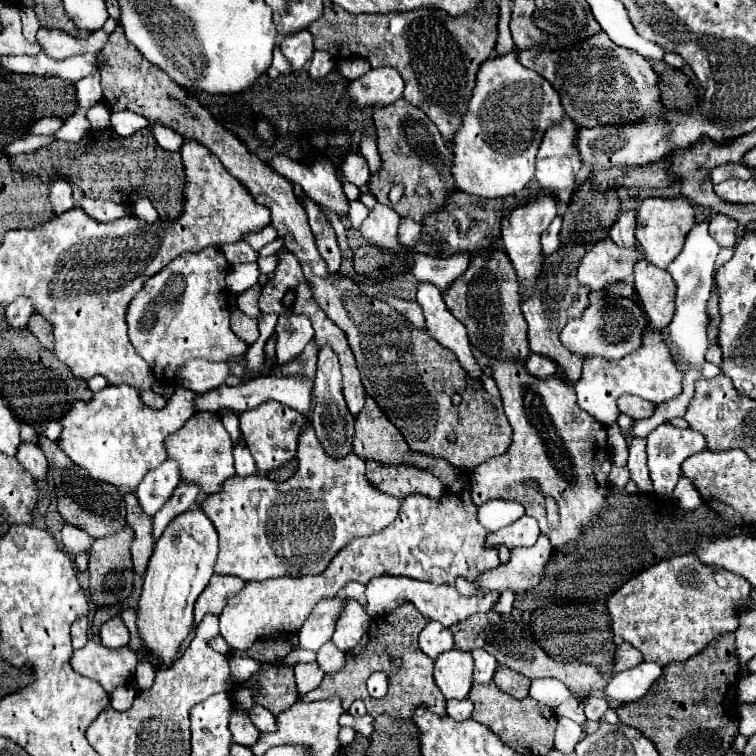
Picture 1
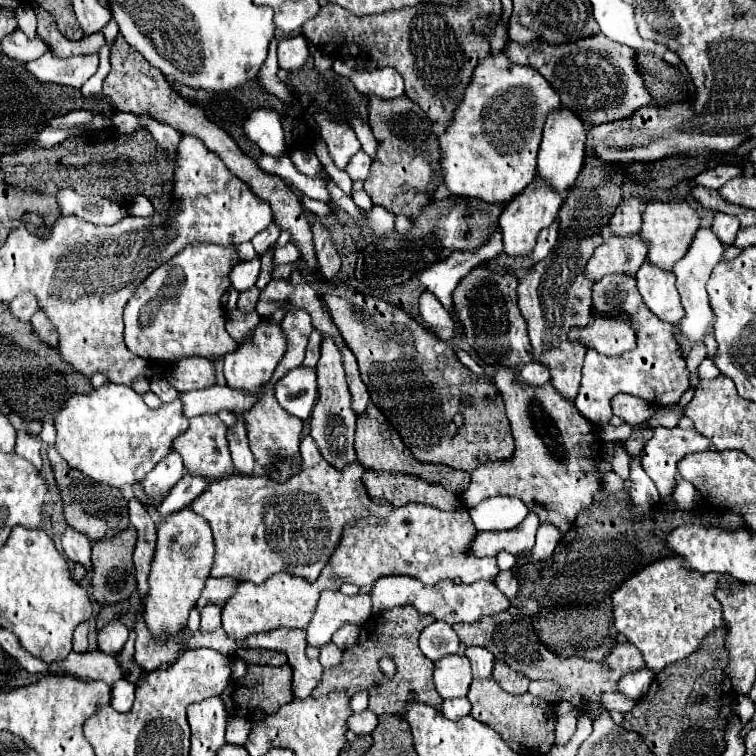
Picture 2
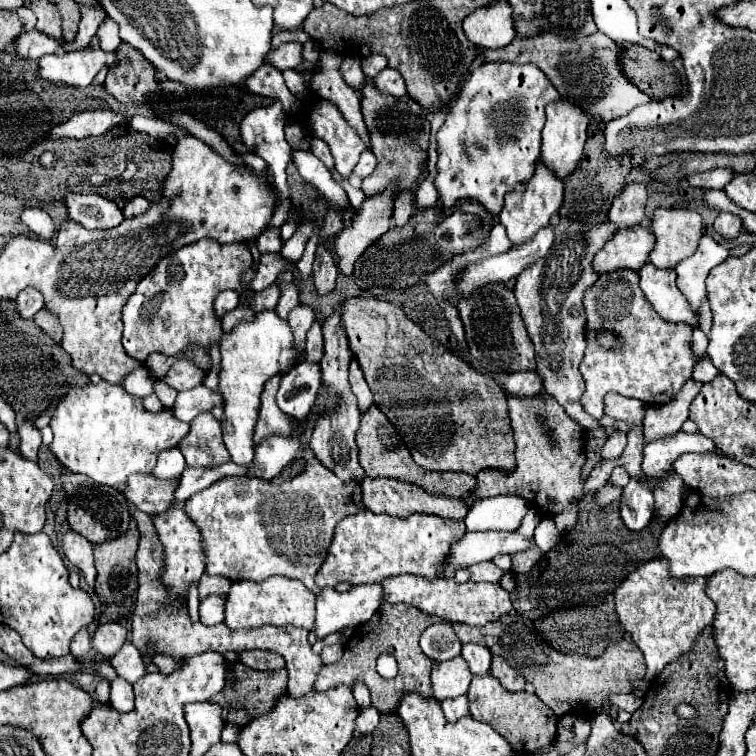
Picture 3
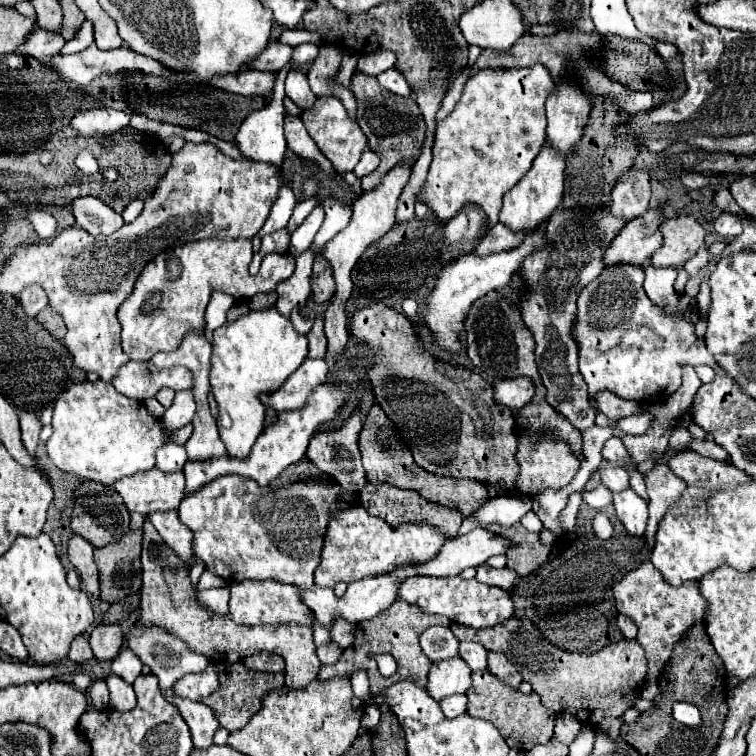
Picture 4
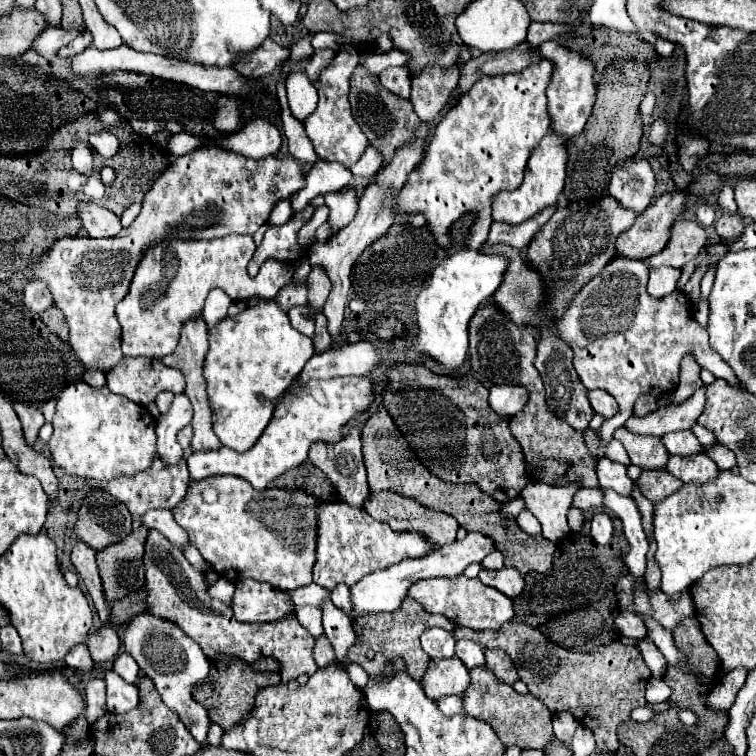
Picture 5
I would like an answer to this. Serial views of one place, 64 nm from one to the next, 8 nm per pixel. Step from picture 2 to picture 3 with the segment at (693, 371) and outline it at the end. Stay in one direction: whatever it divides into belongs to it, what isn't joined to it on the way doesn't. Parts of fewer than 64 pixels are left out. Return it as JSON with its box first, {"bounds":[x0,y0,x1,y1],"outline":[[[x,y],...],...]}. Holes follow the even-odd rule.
{"bounds":[692,328,708,363],"outline":[[[700,328],[694,329],[692,334],[692,351],[696,356],[696,363],[706,357],[707,346],[708,339],[706,335],[700,330]]]}

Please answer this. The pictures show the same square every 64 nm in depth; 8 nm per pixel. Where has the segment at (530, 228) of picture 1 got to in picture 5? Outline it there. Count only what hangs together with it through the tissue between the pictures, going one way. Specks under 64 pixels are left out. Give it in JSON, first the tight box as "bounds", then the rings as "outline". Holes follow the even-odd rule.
{"bounds":[492,128,568,226],"outline":[[[550,128],[548,134],[540,140],[540,144],[530,152],[522,186],[512,192],[500,192],[492,198],[492,220],[508,222],[508,224],[516,226],[516,224],[522,224],[524,220],[532,218],[546,206],[556,204],[556,200],[564,188],[564,180],[566,180],[566,160],[568,160],[566,140]]]}

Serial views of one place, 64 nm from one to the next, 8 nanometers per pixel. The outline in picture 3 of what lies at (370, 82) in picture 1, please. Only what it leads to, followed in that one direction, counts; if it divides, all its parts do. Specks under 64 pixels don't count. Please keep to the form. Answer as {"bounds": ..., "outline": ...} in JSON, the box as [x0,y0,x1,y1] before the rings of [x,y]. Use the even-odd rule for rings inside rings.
{"bounds":[342,56,406,98],"outline":[[[348,56],[344,58],[342,62],[342,74],[344,74],[344,80],[352,86],[352,88],[360,88],[362,82],[364,82],[364,74],[362,74],[362,68],[360,68],[360,60],[354,58],[354,56]],[[384,68],[376,78],[374,78],[376,86],[380,92],[386,92],[386,94],[392,94],[396,98],[400,96],[406,96],[406,84],[404,84],[404,78],[398,70],[394,68]]]}

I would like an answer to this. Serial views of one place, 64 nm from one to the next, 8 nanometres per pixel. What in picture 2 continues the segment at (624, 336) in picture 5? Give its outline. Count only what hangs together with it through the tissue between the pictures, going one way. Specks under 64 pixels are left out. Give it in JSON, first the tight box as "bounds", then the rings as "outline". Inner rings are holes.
{"bounds":[576,274,690,424],"outline":[[[610,274],[600,278],[592,288],[592,312],[606,316],[626,316],[636,332],[636,350],[620,356],[604,356],[596,350],[588,350],[582,366],[580,394],[576,396],[576,408],[594,424],[608,424],[612,418],[610,400],[612,396],[624,392],[634,394],[648,404],[676,404],[680,396],[688,390],[690,372],[686,368],[686,358],[674,338],[674,326],[658,320],[650,308],[642,302],[636,288],[636,278],[628,274]]]}

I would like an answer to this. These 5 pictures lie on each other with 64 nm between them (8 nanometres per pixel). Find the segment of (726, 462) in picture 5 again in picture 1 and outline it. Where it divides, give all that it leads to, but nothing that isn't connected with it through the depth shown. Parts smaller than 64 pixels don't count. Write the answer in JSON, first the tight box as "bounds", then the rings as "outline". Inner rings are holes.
{"bounds":[646,424,706,498],"outline":[[[660,424],[656,430],[652,430],[648,434],[648,444],[646,444],[646,454],[648,454],[648,470],[650,470],[650,478],[654,482],[654,492],[660,496],[660,498],[672,498],[672,490],[680,478],[680,464],[696,454],[696,452],[702,452],[706,448],[706,440],[700,432],[688,428],[688,430],[682,430],[682,428],[676,428],[672,424]]]}

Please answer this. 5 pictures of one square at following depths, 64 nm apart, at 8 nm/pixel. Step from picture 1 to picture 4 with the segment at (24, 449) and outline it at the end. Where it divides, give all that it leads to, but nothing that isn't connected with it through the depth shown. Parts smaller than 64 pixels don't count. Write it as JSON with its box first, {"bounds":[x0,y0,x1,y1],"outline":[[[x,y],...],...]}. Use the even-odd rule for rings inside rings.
{"bounds":[20,412,42,454],"outline":[[[20,412],[20,428],[22,428],[22,442],[30,454],[34,454],[38,444],[38,434],[42,430],[40,416],[34,412]]]}

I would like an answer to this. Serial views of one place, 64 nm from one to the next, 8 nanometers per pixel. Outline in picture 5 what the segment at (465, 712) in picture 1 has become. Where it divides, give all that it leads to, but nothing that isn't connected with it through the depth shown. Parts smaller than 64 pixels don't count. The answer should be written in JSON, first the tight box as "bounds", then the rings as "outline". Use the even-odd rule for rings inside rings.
{"bounds":[436,696,462,716],"outline":[[[444,696],[444,698],[438,698],[436,704],[438,704],[440,712],[446,716],[454,716],[454,714],[462,712],[462,698],[460,696]]]}

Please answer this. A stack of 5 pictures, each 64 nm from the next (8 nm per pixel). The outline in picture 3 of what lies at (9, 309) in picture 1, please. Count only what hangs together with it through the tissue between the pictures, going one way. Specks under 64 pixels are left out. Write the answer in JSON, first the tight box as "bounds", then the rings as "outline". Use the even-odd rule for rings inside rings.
{"bounds":[16,288,44,318],"outline":[[[26,288],[18,294],[16,304],[22,318],[32,318],[38,310],[44,308],[44,296],[36,288]]]}

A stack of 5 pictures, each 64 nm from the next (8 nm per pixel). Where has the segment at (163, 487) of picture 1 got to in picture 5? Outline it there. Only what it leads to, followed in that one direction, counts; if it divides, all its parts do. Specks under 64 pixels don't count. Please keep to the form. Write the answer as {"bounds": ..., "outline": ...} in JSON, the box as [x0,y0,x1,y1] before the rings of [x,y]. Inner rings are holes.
{"bounds":[156,394,192,462],"outline":[[[176,394],[170,410],[162,414],[156,422],[156,446],[160,458],[164,462],[178,462],[184,452],[180,450],[180,444],[176,444],[176,434],[192,420],[192,404],[184,394]]]}

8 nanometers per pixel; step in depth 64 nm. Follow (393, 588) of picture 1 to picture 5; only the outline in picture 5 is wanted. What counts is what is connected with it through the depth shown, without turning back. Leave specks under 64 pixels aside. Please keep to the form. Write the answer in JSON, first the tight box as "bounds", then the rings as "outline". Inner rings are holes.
{"bounds":[408,574,514,630],"outline":[[[464,574],[456,578],[420,580],[412,584],[408,596],[418,600],[430,614],[442,614],[448,620],[456,622],[458,626],[466,626],[472,630],[498,630],[504,622],[512,620],[514,616],[512,600],[508,596],[500,594],[496,588],[484,586],[478,578],[466,578]]]}

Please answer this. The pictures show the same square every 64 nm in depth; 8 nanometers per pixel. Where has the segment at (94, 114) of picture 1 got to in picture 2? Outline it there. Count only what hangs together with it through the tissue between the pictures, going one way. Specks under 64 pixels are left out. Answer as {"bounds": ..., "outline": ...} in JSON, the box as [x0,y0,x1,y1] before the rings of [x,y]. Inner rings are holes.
{"bounds":[45,110,96,128],"outline":[[[75,110],[64,116],[57,116],[48,121],[45,127],[51,128],[69,128],[77,124],[87,123],[96,114],[93,111]]]}

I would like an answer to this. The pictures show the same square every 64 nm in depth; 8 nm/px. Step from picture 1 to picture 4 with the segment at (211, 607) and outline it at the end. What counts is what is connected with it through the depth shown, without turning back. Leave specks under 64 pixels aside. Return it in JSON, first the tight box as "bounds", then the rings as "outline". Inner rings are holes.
{"bounds":[198,570,224,590],"outline":[[[204,570],[204,574],[200,576],[200,582],[198,582],[198,590],[208,590],[208,588],[216,588],[216,586],[224,586],[224,578]]]}

